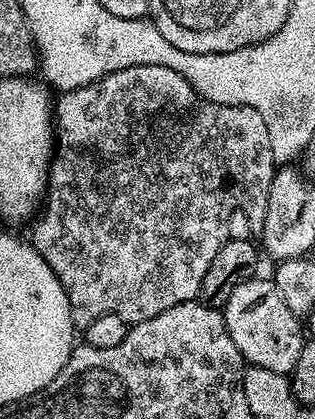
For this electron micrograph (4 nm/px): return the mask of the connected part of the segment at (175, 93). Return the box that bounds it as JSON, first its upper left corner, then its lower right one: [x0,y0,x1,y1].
[32,66,276,330]

